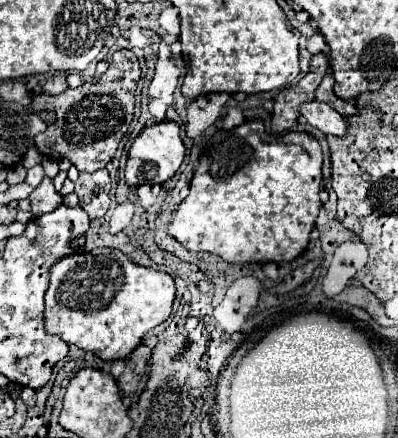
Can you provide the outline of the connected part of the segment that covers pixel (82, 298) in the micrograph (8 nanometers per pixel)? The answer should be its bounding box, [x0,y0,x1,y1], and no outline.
[45,249,175,361]

